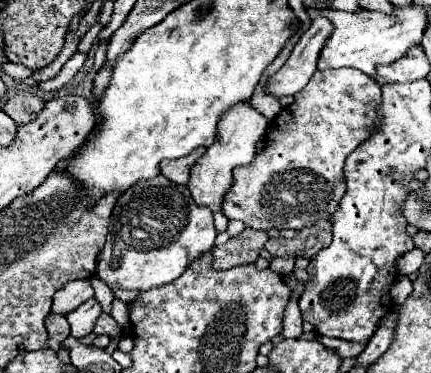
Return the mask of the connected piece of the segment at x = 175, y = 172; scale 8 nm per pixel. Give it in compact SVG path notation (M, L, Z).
M197 148L191 154L177 158L177 160L163 160L161 162L161 174L165 178L169 178L175 184L187 184L189 176L191 176L191 168L193 164L205 154L205 148Z

